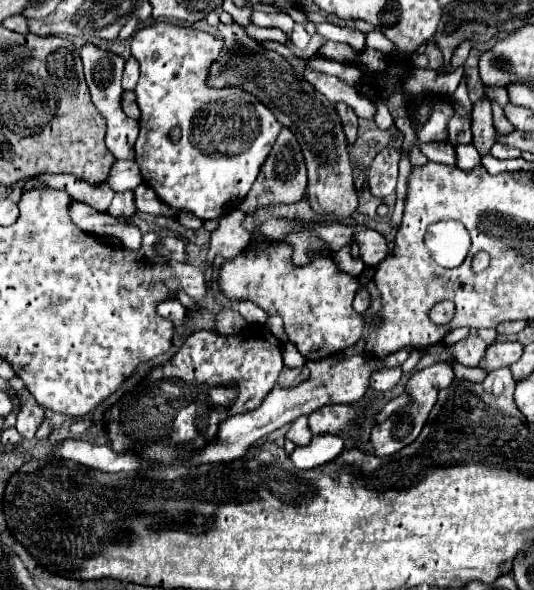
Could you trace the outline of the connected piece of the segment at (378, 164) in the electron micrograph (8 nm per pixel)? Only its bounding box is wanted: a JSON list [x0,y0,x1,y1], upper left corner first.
[368,147,400,199]

